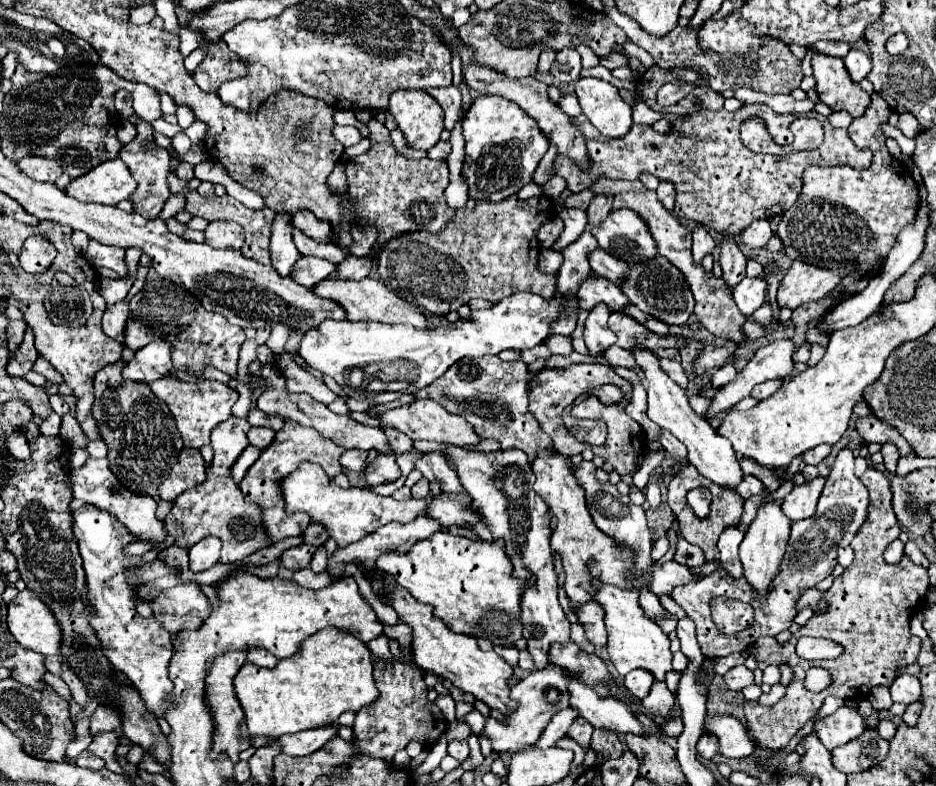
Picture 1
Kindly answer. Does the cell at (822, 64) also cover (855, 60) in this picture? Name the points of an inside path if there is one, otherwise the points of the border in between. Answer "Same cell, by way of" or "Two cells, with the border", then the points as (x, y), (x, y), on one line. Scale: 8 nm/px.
Two cells, with the border (844, 60), (846, 69), (848, 70), (848, 73), (850, 74), (852, 81), (859, 83)

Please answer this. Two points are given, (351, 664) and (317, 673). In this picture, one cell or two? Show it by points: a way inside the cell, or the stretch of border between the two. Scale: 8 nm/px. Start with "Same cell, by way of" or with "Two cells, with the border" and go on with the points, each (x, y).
Same cell, by way of (336, 671)

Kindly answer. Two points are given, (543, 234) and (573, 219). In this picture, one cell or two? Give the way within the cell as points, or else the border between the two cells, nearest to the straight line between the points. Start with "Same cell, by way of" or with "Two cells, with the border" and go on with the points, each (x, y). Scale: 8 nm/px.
Two cells, with the border (554, 248), (554, 245), (560, 238), (561, 230), (564, 230), (564, 222), (562, 221), (562, 218), (558, 215)

